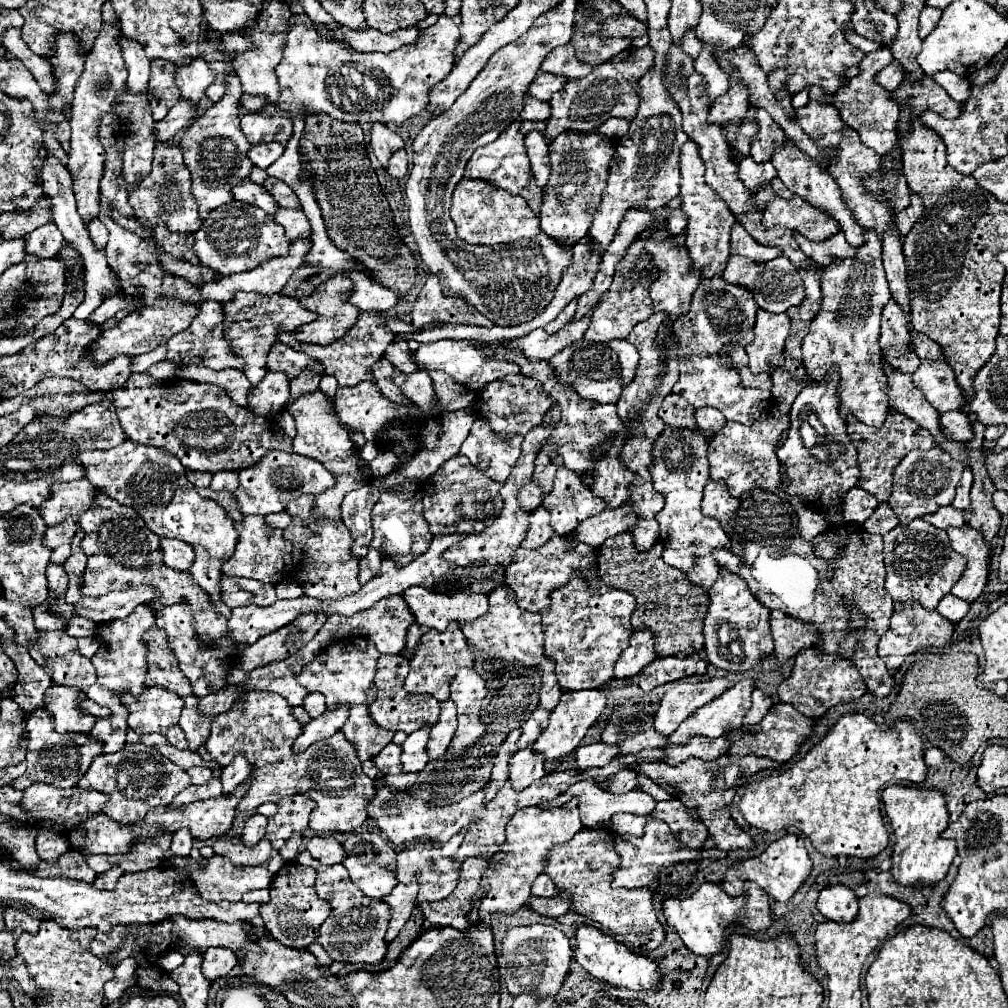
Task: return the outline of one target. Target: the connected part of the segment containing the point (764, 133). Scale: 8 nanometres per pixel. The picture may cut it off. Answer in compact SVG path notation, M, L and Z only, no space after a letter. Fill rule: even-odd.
M757 109L757 123L759 133L751 145L751 157L755 161L771 161L771 153L775 151L775 145L783 145L783 141L789 141L783 129L775 125L771 115L763 109Z

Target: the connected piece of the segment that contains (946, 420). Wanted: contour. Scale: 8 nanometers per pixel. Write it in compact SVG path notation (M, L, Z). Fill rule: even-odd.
M947 411L947 413L939 413L939 425L943 429L943 433L947 433L947 437L955 437L955 441L969 441L973 437L973 429L971 423L967 419L965 413L961 411Z

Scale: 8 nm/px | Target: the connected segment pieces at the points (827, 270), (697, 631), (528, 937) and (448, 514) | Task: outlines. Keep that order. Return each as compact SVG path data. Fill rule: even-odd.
M865 229L865 245L851 259L835 261L823 267L821 275L823 305L811 323L811 331L803 341L803 365L817 381L827 381L829 371L839 373L837 393L841 397L841 413L847 421L853 415L857 421L877 427L887 417L887 377L881 371L881 311L891 299L889 285L883 273L881 243L875 231Z
M657 543L653 545L653 549L645 551L645 553L639 553L635 551L621 551L619 555L611 557L611 561L599 565L599 559L597 559L597 571L601 575L601 579L611 585L611 587L617 587L617 589L623 589L627 593L631 593L635 599L637 599L637 609L631 616L631 625L633 629L649 629L657 635L657 641L655 641L655 651L663 657L667 655L693 655L693 653L699 653L703 649L703 617L707 613L707 607L709 607L709 595L703 593L701 587L695 587L687 581L685 573L681 573L679 569L673 569L669 567L663 559L661 559L661 553L663 553L663 545Z
M529 925L509 929L501 941L501 953L507 959L507 975L509 975L505 977L507 991L513 997L521 993L531 993L541 999L559 993L573 957L569 939L557 927L551 925Z
M455 455L445 461L423 487L423 517L429 523L431 535L477 535L485 531L503 509L503 497L499 489L501 483L475 469L467 457Z

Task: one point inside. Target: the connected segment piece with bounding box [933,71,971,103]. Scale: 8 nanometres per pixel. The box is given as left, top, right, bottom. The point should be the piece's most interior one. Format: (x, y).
(959, 88)

